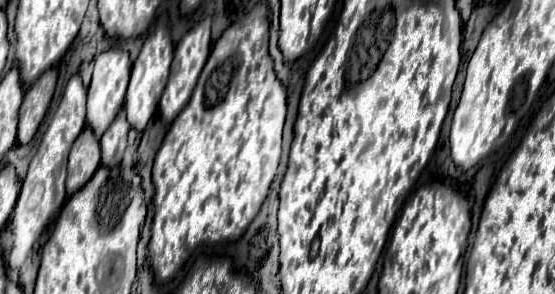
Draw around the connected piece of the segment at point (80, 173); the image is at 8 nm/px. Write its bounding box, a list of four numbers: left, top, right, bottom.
[67,127,101,195]

